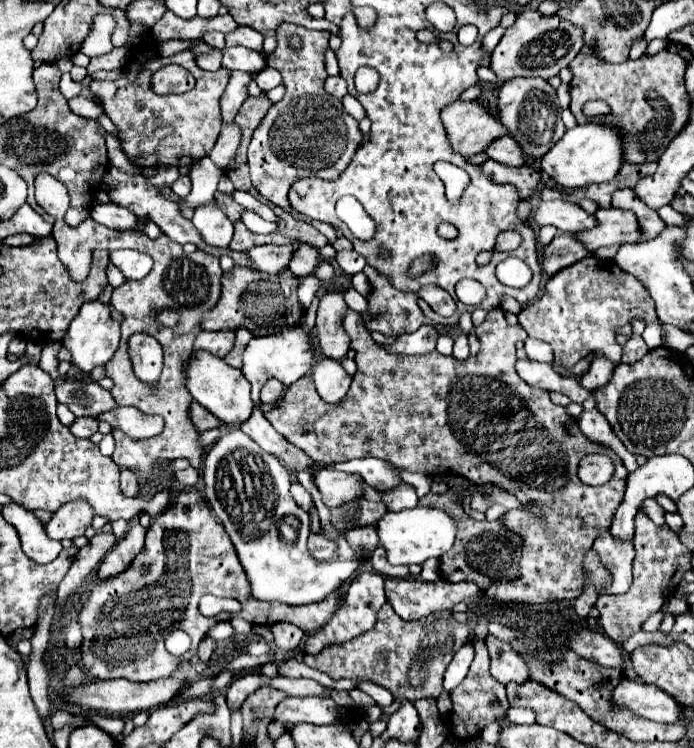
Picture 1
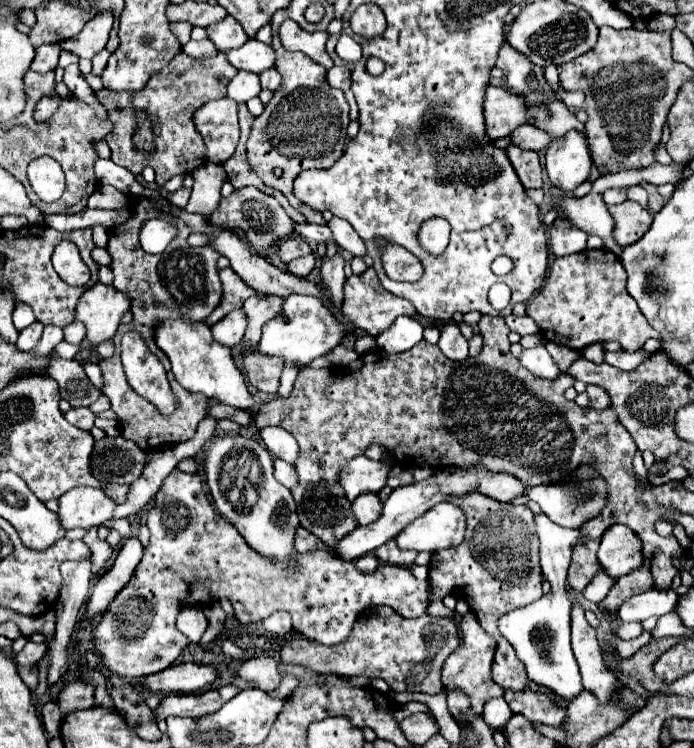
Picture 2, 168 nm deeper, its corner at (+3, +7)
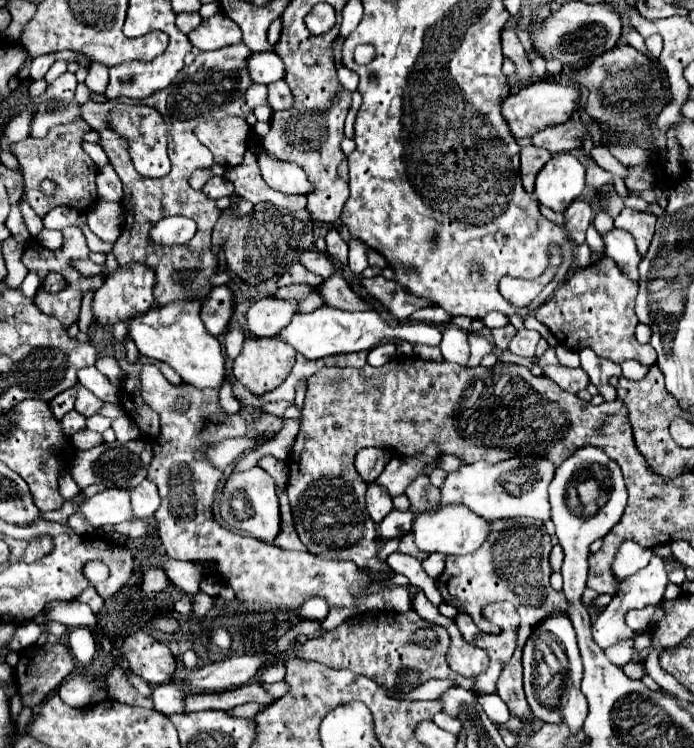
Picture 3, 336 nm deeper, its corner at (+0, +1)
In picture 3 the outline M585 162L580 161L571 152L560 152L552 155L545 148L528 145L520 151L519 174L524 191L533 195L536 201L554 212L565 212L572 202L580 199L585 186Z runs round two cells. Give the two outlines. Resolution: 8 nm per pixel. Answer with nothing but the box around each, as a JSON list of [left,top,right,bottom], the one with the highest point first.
[[519,145,552,195],[535,152,585,212]]

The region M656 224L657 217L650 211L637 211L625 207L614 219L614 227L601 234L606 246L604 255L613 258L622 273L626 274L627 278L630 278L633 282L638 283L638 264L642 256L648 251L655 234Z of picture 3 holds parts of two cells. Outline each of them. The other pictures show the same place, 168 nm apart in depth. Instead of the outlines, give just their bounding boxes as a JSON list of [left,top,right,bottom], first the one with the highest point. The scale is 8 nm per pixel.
[[614,208,657,254],[601,227,642,283]]

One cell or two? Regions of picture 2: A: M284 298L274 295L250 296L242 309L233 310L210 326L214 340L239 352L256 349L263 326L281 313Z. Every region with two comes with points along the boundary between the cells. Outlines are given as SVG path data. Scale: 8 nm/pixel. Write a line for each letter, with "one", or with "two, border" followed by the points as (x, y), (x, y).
A: two, border (241, 309), (246, 314), (246, 329), (237, 348)

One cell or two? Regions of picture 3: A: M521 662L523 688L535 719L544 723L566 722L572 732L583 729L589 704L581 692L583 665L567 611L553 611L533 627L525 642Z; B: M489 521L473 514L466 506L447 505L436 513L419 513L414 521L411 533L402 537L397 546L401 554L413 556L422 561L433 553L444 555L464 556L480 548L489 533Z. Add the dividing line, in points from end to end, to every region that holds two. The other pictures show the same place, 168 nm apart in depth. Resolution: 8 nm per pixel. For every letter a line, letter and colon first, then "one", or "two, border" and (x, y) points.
A: one
B: two, border (411, 533), (412, 541), (416, 547), (429, 554)

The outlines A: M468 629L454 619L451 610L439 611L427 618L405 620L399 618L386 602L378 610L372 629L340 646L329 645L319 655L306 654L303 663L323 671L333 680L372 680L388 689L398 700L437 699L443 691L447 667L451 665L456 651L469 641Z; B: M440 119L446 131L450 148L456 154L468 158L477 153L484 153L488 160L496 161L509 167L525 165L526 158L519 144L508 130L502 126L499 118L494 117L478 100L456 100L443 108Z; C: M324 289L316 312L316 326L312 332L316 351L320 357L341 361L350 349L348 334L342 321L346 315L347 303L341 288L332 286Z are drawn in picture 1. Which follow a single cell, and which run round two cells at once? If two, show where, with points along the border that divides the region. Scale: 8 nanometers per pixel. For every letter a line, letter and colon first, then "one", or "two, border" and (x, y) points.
A: one
B: two, border (507, 134), (495, 138), (480, 151)
C: one

